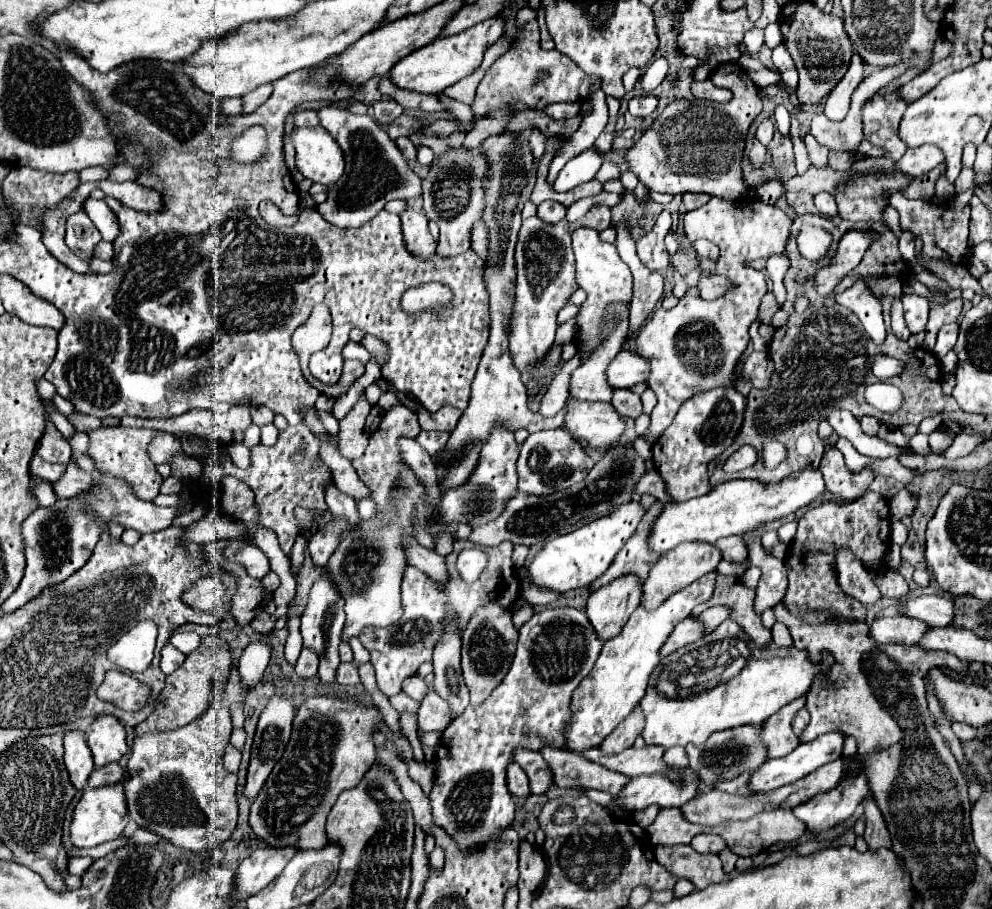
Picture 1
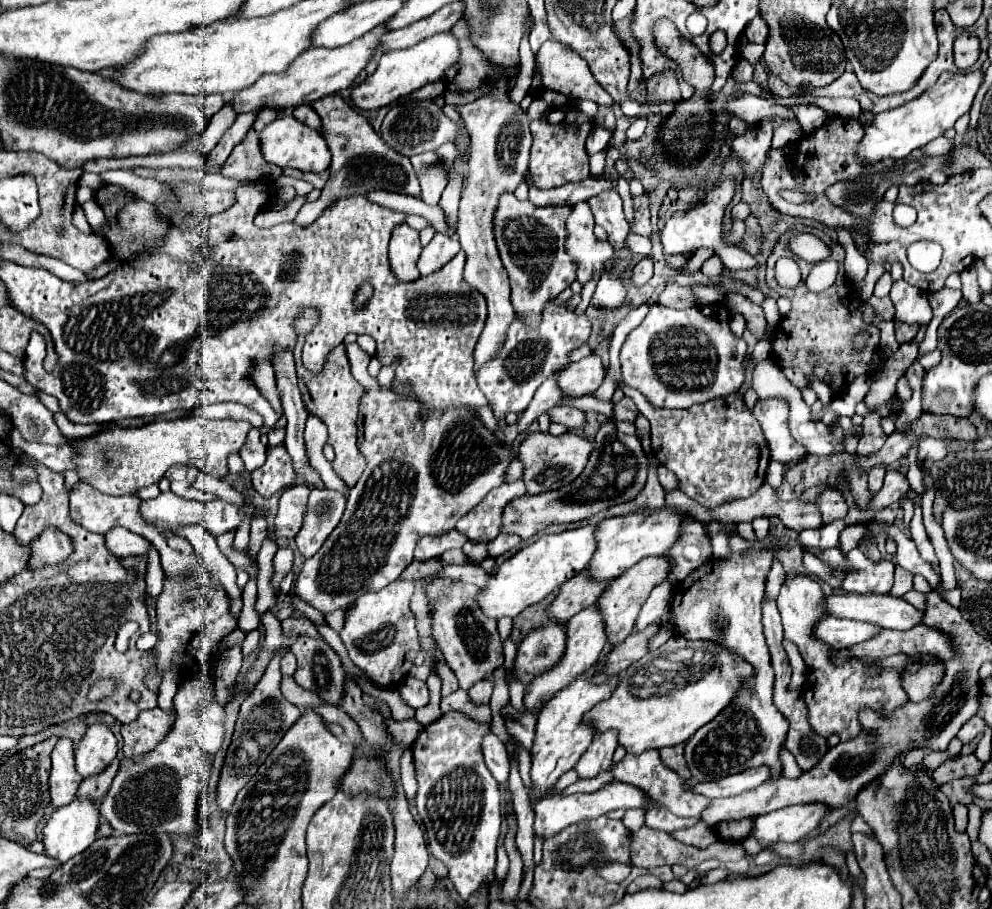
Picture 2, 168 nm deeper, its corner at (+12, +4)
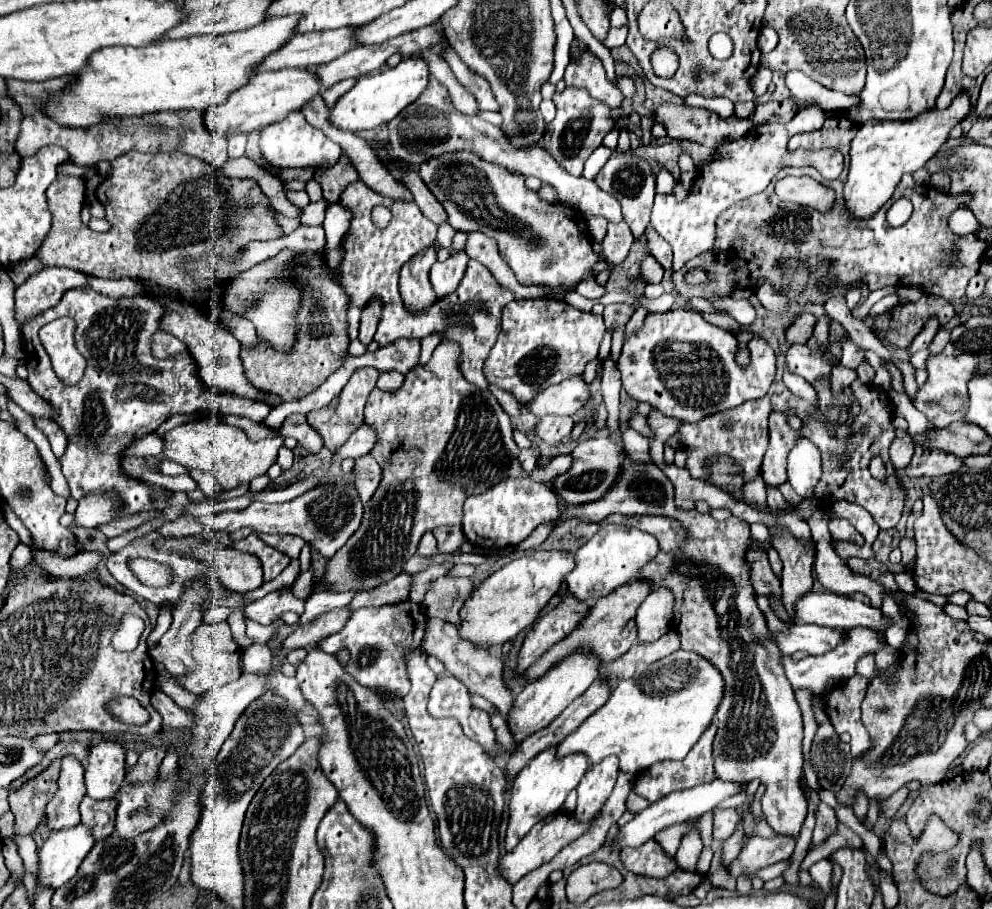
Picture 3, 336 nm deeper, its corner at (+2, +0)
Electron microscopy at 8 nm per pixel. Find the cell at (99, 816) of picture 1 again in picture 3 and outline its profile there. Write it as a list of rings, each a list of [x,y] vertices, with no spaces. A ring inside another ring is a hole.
[[[77,824],[75,828],[63,828],[51,832],[45,844],[39,848],[39,876],[43,884],[51,888],[63,886],[71,880],[83,862],[83,858],[93,848],[95,838],[89,828]]]

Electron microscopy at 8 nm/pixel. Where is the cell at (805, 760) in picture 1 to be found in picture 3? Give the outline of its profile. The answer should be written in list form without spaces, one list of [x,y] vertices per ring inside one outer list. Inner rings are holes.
[[[713,780],[711,784],[699,784],[695,788],[687,788],[683,792],[671,792],[667,796],[663,796],[663,800],[657,800],[655,804],[649,804],[645,810],[637,812],[635,818],[631,822],[627,822],[619,836],[615,838],[615,846],[619,848],[625,848],[625,846],[641,846],[643,842],[651,840],[657,832],[673,826],[673,824],[683,824],[683,822],[689,822],[689,820],[695,820],[699,816],[703,816],[705,812],[711,812],[713,808],[717,808],[717,804],[721,800],[727,800],[735,794],[739,794],[741,788],[739,788],[739,782],[723,782],[723,780]]]

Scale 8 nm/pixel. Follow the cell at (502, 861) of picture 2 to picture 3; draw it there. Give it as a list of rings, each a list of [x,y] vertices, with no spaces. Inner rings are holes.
[[[549,746],[543,752],[539,752],[531,762],[519,772],[515,778],[513,790],[511,790],[511,802],[509,802],[509,828],[505,838],[505,848],[511,852],[521,838],[547,814],[559,812],[567,794],[577,788],[581,776],[589,768],[589,760],[583,754],[571,754],[571,756],[557,756],[557,746]]]

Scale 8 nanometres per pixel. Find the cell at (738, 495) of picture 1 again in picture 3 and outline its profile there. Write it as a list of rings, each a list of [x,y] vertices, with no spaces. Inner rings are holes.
[[[603,522],[601,530],[577,550],[577,566],[569,572],[565,584],[573,596],[593,604],[615,588],[635,580],[639,572],[659,554],[659,550],[659,542],[655,540],[655,536],[649,536],[649,532]]]

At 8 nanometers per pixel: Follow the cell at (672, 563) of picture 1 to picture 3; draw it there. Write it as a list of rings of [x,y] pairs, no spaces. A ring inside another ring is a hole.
[[[633,580],[629,584],[619,586],[615,592],[599,598],[589,614],[585,616],[585,620],[559,644],[555,644],[547,654],[543,654],[529,670],[525,670],[525,678],[527,680],[535,680],[539,678],[543,672],[547,672],[555,662],[559,662],[563,656],[567,656],[573,648],[581,646],[581,648],[589,648],[593,650],[603,662],[611,662],[619,656],[623,656],[633,644],[637,644],[637,628],[635,628],[635,612],[639,608],[639,604],[651,594],[651,586],[643,584],[641,580]]]

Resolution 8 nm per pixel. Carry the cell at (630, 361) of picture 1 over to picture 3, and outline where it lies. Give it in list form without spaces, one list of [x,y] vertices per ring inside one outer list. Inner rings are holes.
[[[573,376],[571,380],[563,380],[563,384],[555,384],[541,394],[537,394],[527,406],[537,416],[559,414],[559,416],[575,416],[591,398],[591,386],[583,380],[583,376]]]

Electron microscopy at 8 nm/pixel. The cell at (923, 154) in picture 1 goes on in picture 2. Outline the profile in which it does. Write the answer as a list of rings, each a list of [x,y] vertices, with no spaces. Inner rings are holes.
[[[945,136],[933,140],[929,146],[925,146],[923,150],[929,154],[929,156],[937,156],[937,154],[947,154],[951,148],[955,146],[955,140],[949,140]]]

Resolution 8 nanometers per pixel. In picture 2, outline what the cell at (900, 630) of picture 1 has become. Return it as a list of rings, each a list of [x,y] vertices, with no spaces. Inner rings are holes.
[[[829,616],[821,618],[813,626],[813,636],[833,650],[849,648],[853,644],[869,640],[877,632],[879,632],[879,628],[873,628],[873,624],[861,624],[855,620],[837,620],[837,618],[829,618]]]

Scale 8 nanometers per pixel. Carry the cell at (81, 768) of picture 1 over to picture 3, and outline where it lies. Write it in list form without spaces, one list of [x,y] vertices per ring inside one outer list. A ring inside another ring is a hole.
[[[65,756],[61,762],[59,790],[47,804],[47,824],[51,830],[71,828],[79,824],[79,804],[85,796],[83,764],[75,756]]]

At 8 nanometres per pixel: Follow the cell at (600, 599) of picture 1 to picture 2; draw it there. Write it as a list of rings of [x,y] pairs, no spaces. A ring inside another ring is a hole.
[[[589,606],[583,612],[579,612],[577,616],[573,616],[573,620],[569,620],[567,624],[567,642],[565,642],[565,654],[559,660],[557,666],[553,666],[549,672],[537,676],[525,690],[525,698],[523,704],[527,710],[541,710],[557,692],[561,692],[567,684],[571,684],[571,680],[575,680],[575,676],[585,674],[601,656],[607,640],[605,640],[605,630],[603,630],[603,616],[597,610],[597,606]]]

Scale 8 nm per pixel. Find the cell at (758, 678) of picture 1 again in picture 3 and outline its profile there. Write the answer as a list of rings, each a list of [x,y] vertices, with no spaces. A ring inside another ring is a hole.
[[[675,650],[653,662],[645,672],[621,680],[605,706],[591,714],[575,732],[559,744],[559,756],[581,752],[591,764],[605,756],[619,756],[619,768],[631,774],[661,760],[683,760],[699,736],[711,726],[719,700],[723,698],[723,676],[697,652]]]

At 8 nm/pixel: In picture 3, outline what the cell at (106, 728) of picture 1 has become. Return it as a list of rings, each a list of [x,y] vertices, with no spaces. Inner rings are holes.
[[[103,740],[89,752],[85,766],[87,796],[95,800],[115,798],[125,776],[125,750],[119,742]]]

